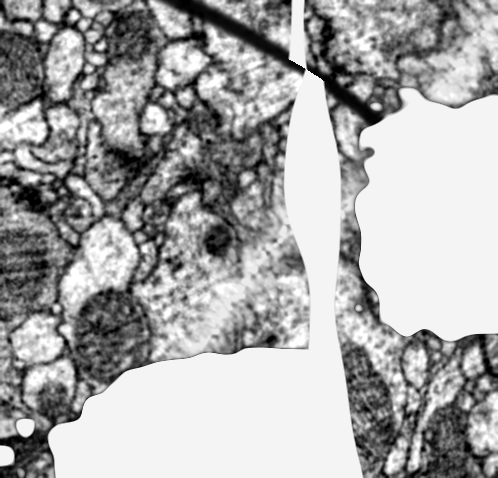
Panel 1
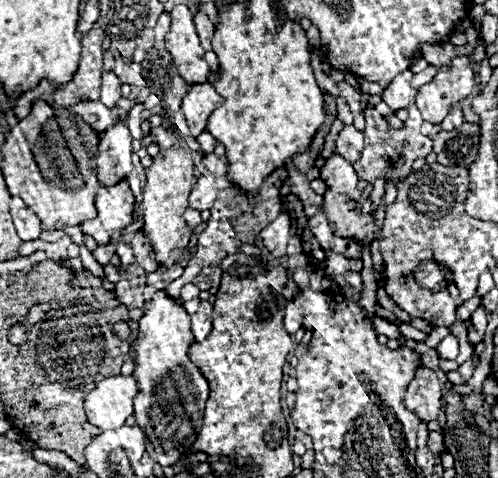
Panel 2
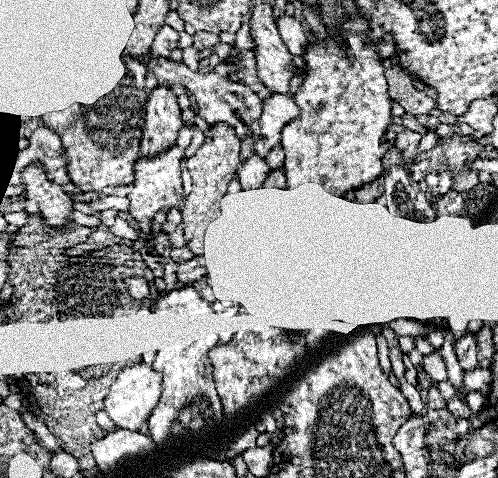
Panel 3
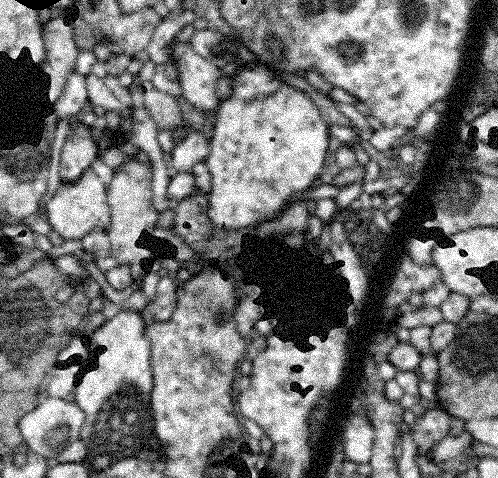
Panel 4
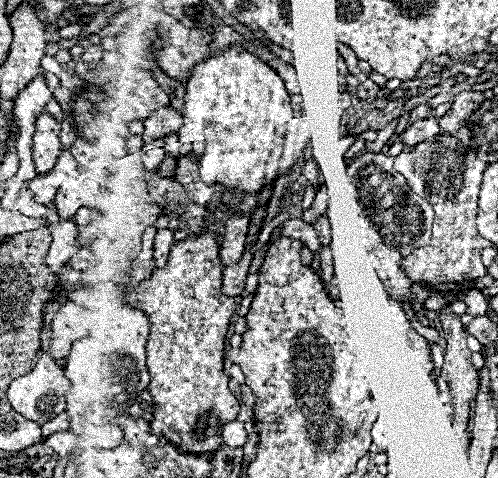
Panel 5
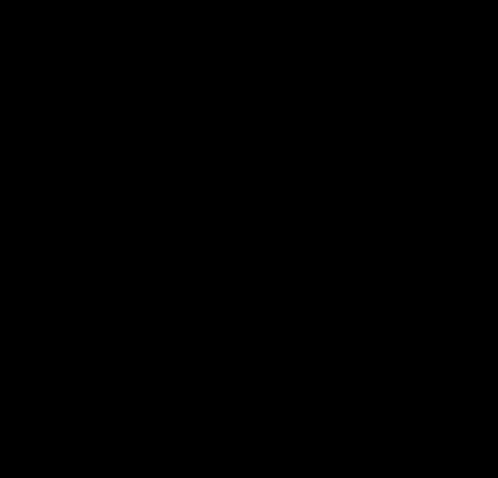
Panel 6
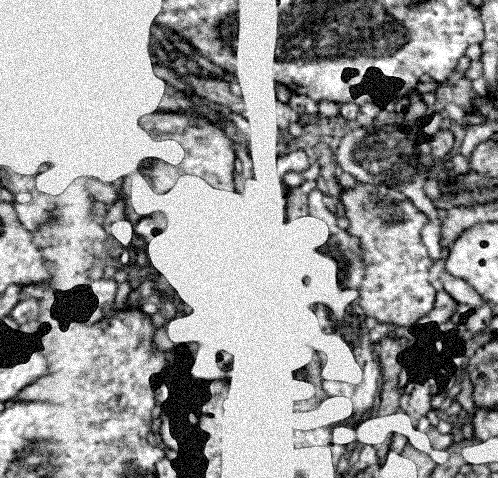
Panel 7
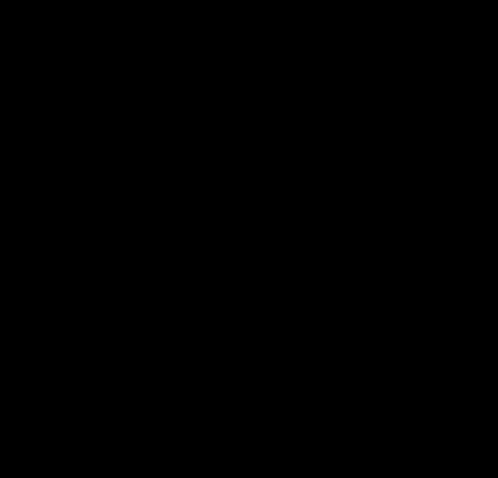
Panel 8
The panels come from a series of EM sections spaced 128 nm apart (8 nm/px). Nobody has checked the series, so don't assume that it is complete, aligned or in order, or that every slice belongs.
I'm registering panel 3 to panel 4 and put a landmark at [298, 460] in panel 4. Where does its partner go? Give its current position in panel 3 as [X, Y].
[306, 450]

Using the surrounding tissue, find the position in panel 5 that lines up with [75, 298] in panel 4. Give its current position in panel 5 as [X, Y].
[70, 263]

